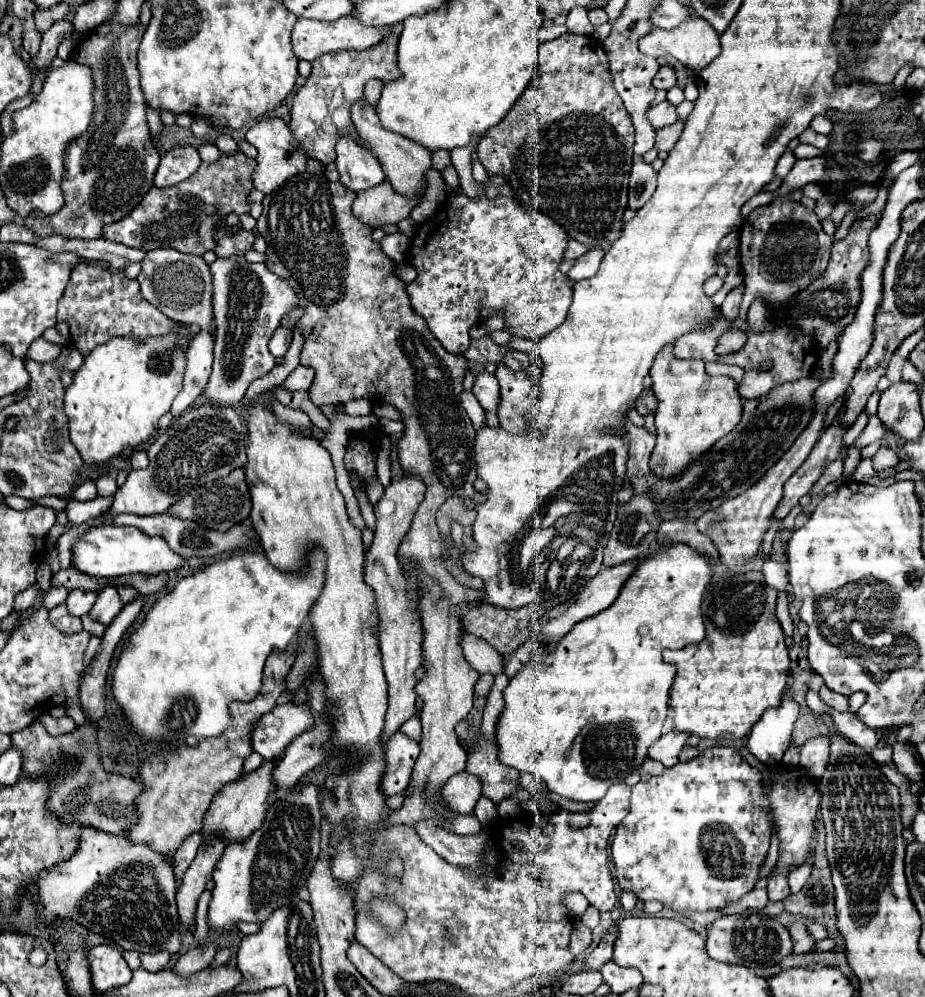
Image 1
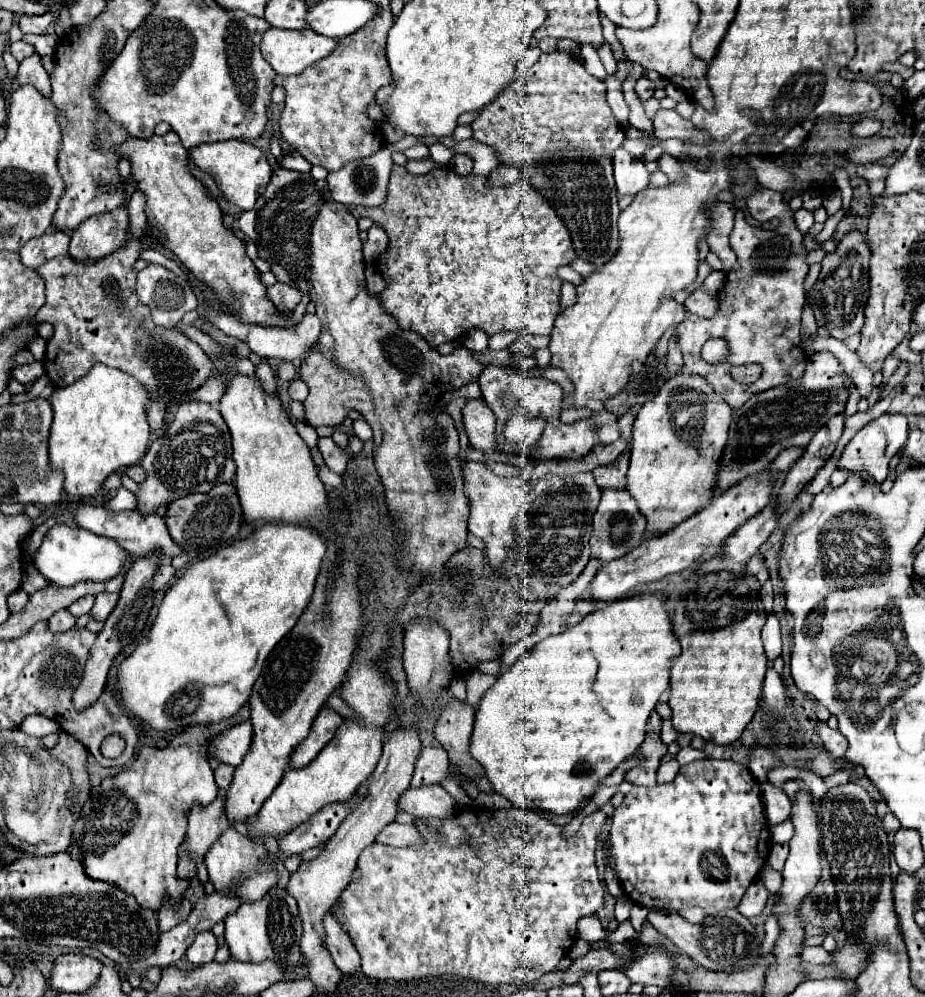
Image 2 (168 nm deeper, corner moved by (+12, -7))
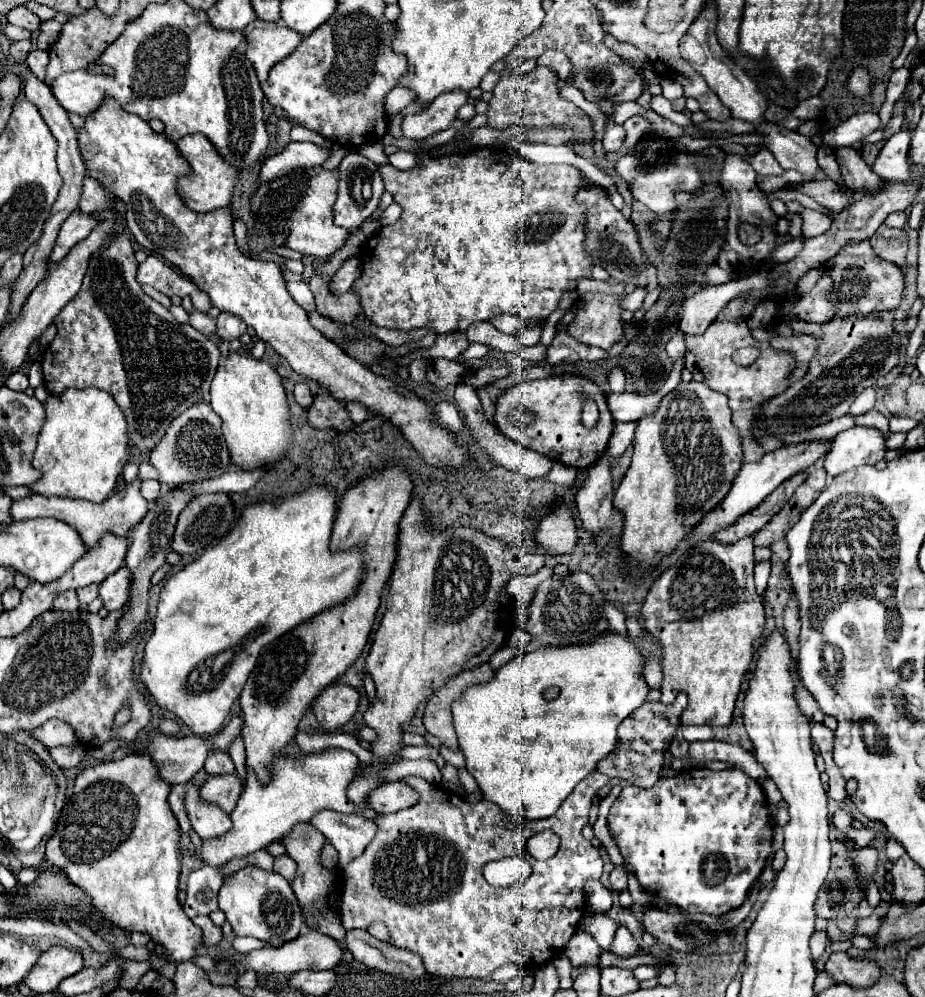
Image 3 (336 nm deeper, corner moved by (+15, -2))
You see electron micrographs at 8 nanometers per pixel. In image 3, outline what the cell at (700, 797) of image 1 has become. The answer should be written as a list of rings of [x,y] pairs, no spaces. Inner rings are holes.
[[[690,768],[676,776],[658,780],[658,784],[648,790],[624,786],[610,808],[608,826],[616,836],[626,868],[634,870],[642,888],[690,914],[702,912],[720,916],[740,908],[754,882],[774,856],[774,820],[764,788],[738,768],[722,772],[714,772],[710,768]]]

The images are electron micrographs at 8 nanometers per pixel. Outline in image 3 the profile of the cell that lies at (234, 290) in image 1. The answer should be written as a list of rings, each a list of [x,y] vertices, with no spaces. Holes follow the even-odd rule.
[[[286,282],[286,288],[290,292],[290,296],[302,306],[306,308],[308,312],[316,310],[316,304],[314,304],[314,294],[310,292],[308,284],[306,282]]]

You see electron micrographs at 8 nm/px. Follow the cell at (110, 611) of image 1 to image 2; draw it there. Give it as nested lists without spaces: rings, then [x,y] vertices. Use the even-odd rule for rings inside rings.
[[[101,593],[95,597],[95,605],[91,609],[91,619],[95,621],[105,621],[109,617],[109,613],[113,611],[113,607],[119,601],[119,593]]]

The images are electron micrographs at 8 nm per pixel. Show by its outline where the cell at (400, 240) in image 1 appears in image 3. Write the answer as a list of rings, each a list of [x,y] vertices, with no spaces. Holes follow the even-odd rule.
[[[394,202],[394,204],[390,204],[390,206],[382,212],[382,216],[380,216],[380,224],[382,224],[382,226],[392,224],[392,222],[396,222],[396,220],[400,218],[400,214],[402,214],[402,206]]]

